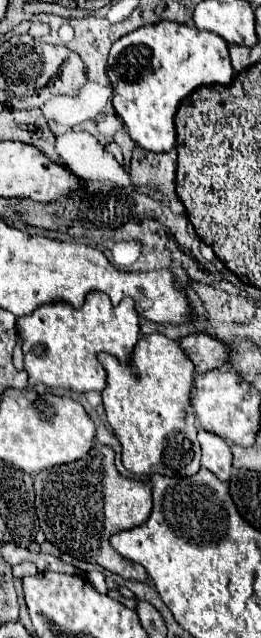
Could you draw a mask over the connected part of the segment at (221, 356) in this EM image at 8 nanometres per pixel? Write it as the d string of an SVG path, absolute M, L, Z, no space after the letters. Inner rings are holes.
M192 333L180 339L182 349L194 361L196 373L206 373L210 369L220 369L230 363L230 347L216 337L204 333Z

